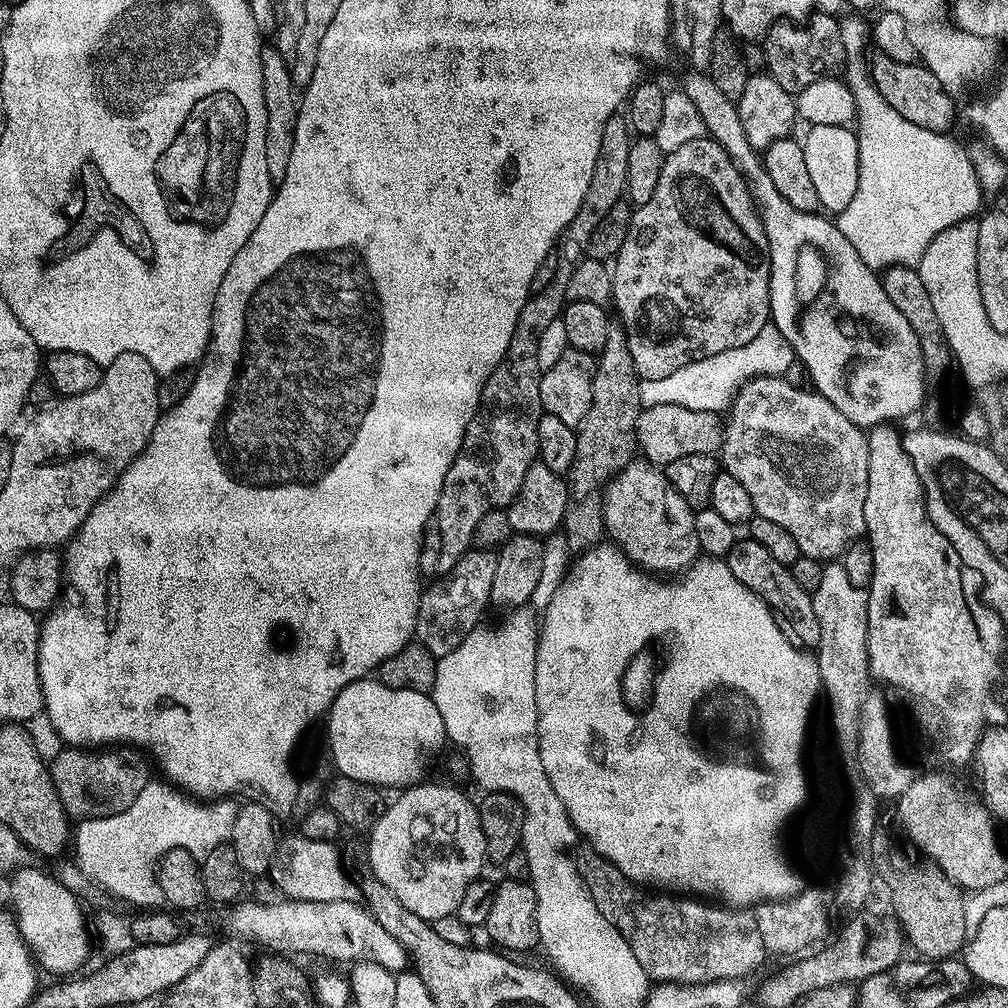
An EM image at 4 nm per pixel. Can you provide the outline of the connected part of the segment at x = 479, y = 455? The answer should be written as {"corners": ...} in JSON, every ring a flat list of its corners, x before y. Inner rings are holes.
{"corners":[[617,114,608,119,602,130,602,146,598,150,598,162,594,162,594,174,588,183,586,198,582,198,582,206,578,206,578,214,564,227,564,233,558,241,560,261,553,284,546,286,540,292,532,292,528,300,522,306,518,314,518,322,514,326,514,334,510,334,510,346,506,354,498,362,498,366,490,374,490,378,484,383,484,389,480,394,480,404,476,408,474,418,466,426,466,434,462,438,462,446,450,466,446,470,446,482,442,482,442,490,438,494,438,502,434,519,438,522,438,530,442,530,442,562,441,569,453,568,456,561,473,547,472,535,478,526,478,518,495,508,507,509,508,505,516,499,518,490,522,486,522,478,526,476,526,470,537,463,540,447,538,446,538,422,542,415,540,407,540,378,542,370,538,366,538,342,550,326,550,322,561,319,566,303,566,286,572,273,572,269,580,263,585,255,590,234,610,214,610,206,621,203,626,193,626,161,630,158,630,146,633,137,630,135,630,124,623,115]]}

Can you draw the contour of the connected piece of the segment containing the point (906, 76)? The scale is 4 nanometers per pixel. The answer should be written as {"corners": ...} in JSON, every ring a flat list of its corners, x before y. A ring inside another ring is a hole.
{"corners":[[876,54,870,60,872,85,906,118,906,122,914,122,914,126,922,126,922,130,931,132,951,133,952,123,956,120,956,104,953,93,947,92,938,82,938,78,923,63,899,64,890,58]]}

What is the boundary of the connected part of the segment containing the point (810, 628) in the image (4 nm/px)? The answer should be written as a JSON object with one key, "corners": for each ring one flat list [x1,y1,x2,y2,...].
{"corners":[[751,538,737,539,726,559,734,578,738,578,738,582,742,582,754,594,761,596,765,604,782,621,783,627,801,645,815,646,820,643,818,618,814,615,812,593,802,590,802,586,794,582,794,574,789,565,777,562,770,553,762,546,758,546,758,542,754,542]]}

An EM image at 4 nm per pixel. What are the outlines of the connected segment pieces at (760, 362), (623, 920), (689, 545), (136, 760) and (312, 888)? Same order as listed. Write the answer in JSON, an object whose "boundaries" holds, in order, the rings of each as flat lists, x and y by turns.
{"boundaries":[[[775,326,763,328,758,338,738,346,734,350,722,350,710,358,690,362,666,378,640,381,640,402,644,406,686,406,690,410,706,410,723,413,731,409,736,393,750,380,760,376,783,377,784,372,794,361,792,347,786,342]],[[585,850,582,854,579,853,578,863,580,865,580,873,590,890,590,898,594,902,594,906,598,906,598,914,605,916,618,930,618,934,622,934,622,938,626,938,630,950,634,950,634,958,638,958,638,966,642,966,642,970,646,970,649,981,661,984,687,985,716,983,719,980,740,982,743,981,743,976,748,976,751,972,756,972,763,966,766,953,764,951,764,943,762,942,762,933,758,930,758,922,751,911,733,910,727,906,717,906,712,902,701,902,696,898,677,898,672,894,653,894,651,891,645,890,641,885,632,883,631,880,624,877,622,870,618,870,609,860,603,860,597,852,591,850]],[[643,458,633,459,612,476,602,495,607,535,623,548,634,564,652,570,683,569,701,555,698,534,694,534,696,512,657,465]],[[64,746,53,758,50,771,56,784,56,792,64,803,64,810,69,817,80,820,98,820,122,814,134,802,138,794,150,783,148,766,140,754,132,750,102,750,94,754,80,746]],[[302,834,290,836,277,845,276,856,269,869,269,877,280,894,287,899,302,901,359,901,357,883,346,874,337,845,327,840,310,839]]]}

